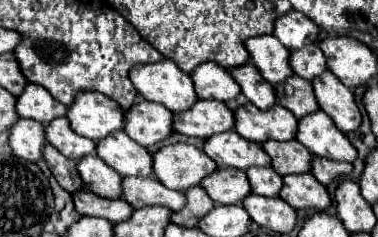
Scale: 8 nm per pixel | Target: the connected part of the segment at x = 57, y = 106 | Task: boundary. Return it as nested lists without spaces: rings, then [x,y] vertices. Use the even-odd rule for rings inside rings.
[[[28,84],[26,90],[18,96],[16,110],[22,118],[32,118],[46,126],[46,122],[52,122],[52,118],[66,116],[68,106],[56,102],[56,98],[52,98],[52,94],[48,94],[48,90],[42,86]]]

